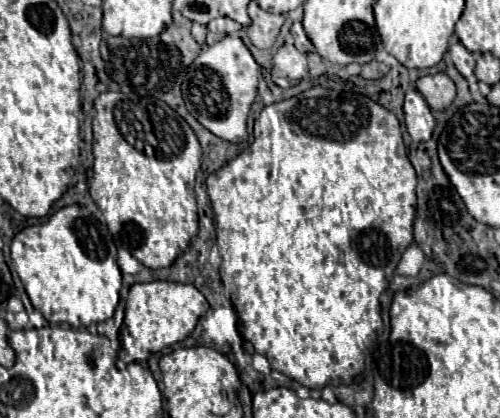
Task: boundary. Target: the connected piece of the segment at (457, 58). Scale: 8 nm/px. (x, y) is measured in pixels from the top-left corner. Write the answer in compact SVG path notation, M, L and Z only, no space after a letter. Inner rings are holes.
M452 36L450 40L450 56L452 56L452 62L456 66L456 70L464 76L464 78L472 78L474 74L474 62L476 62L476 56L472 52L468 52L460 40L456 36Z

